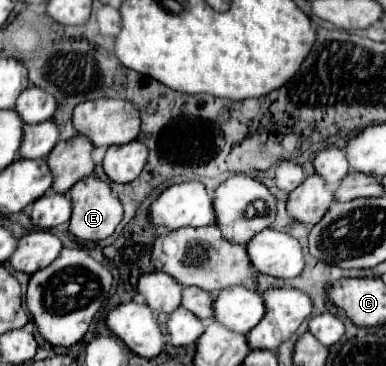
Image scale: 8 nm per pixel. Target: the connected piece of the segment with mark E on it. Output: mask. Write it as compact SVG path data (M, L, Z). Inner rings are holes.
M85 177L77 181L71 187L71 203L73 203L73 215L69 221L69 231L83 241L101 241L113 235L115 227L123 219L123 209L119 199L111 193L109 183L101 181L99 177Z

